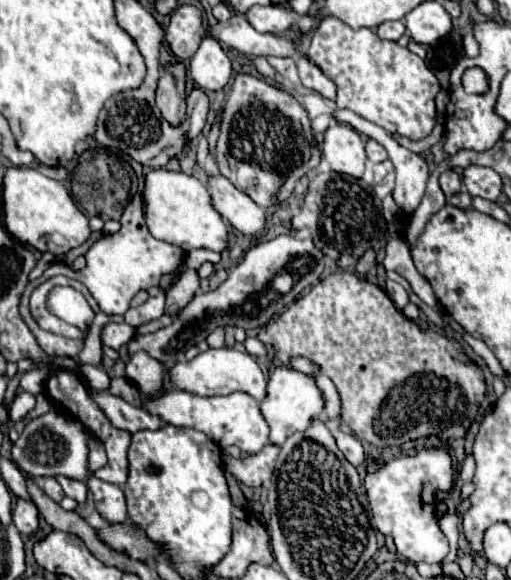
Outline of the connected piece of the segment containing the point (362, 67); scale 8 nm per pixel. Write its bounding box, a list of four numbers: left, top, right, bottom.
[308,16,440,140]

